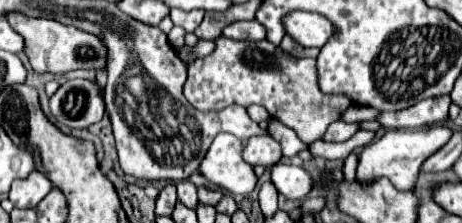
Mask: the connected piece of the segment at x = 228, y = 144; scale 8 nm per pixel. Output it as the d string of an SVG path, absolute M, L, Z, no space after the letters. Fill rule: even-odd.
M219 133L211 143L205 161L199 165L199 173L217 185L223 193L229 195L247 195L255 189L257 175L253 167L241 157L243 141L229 135Z

